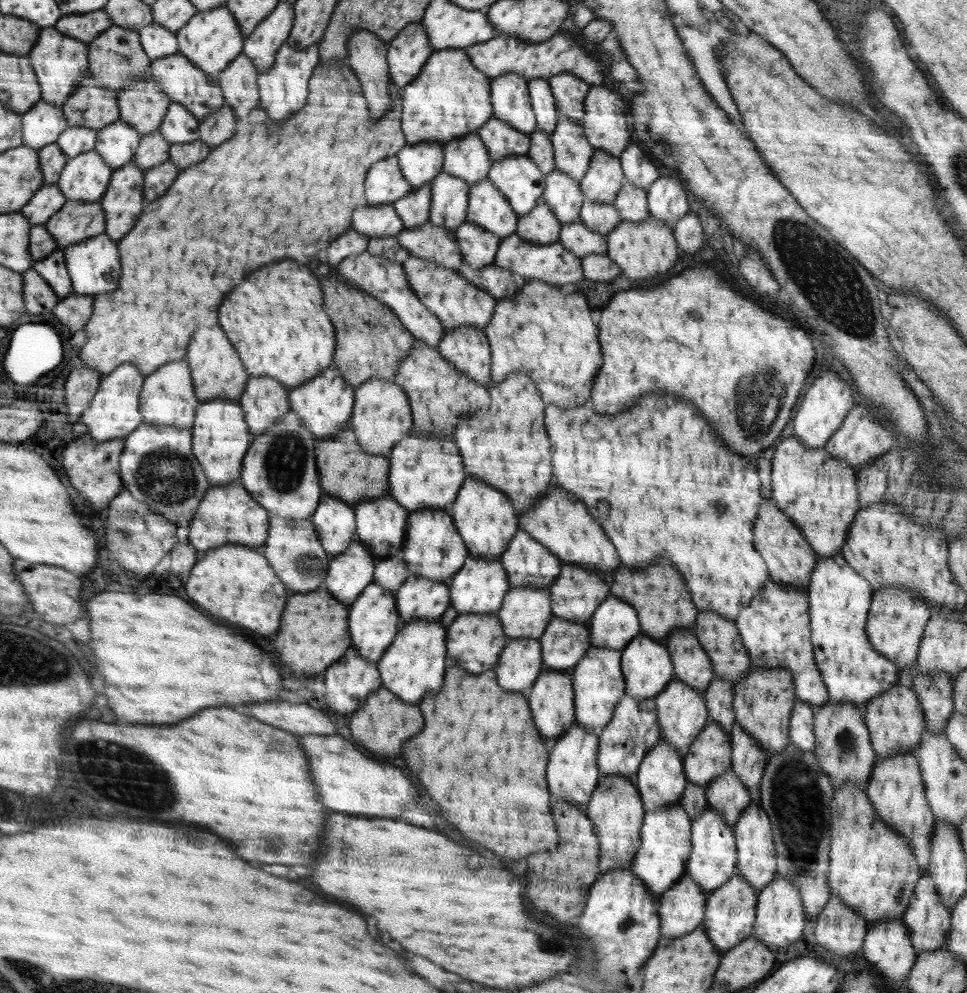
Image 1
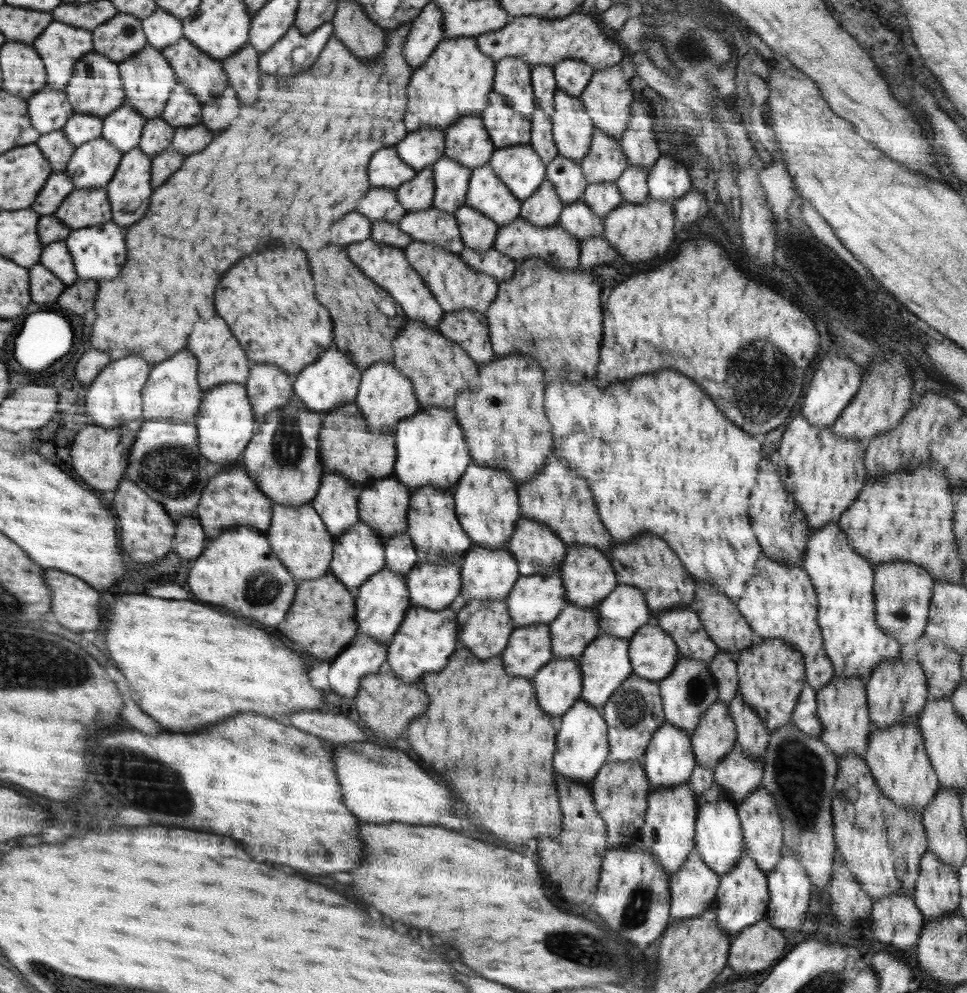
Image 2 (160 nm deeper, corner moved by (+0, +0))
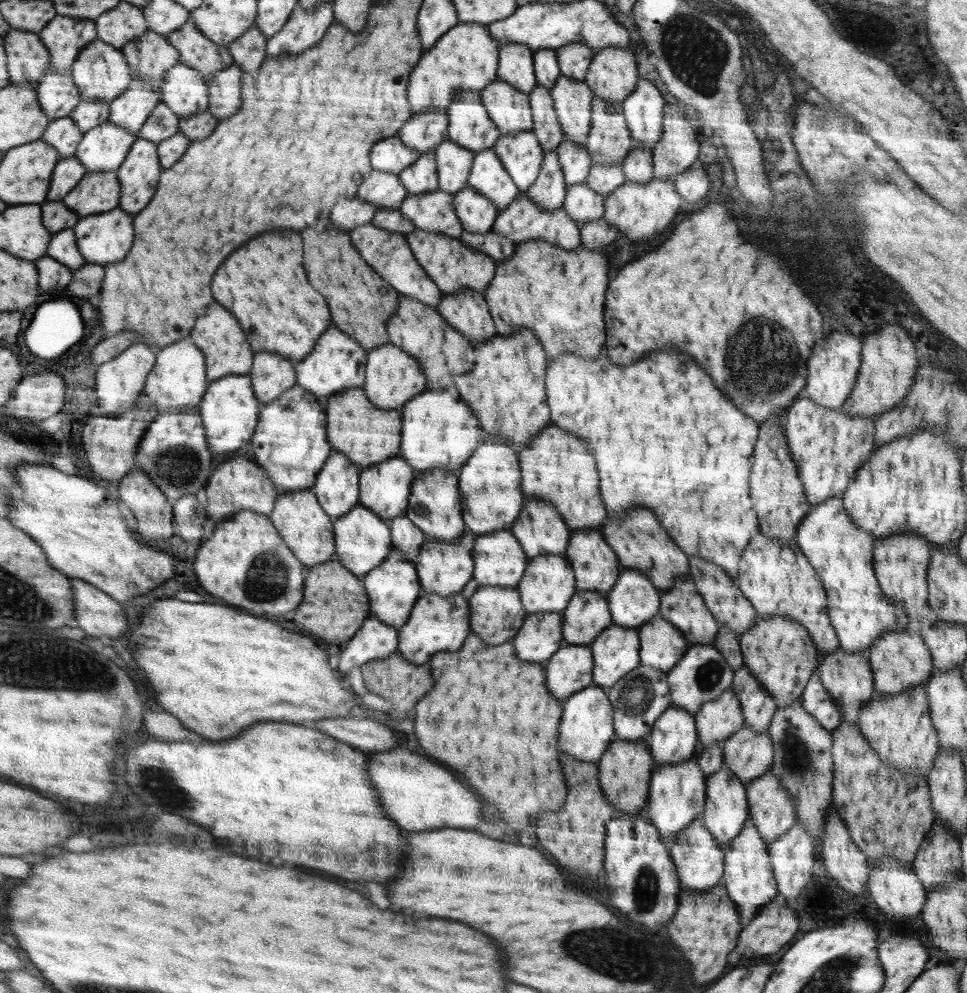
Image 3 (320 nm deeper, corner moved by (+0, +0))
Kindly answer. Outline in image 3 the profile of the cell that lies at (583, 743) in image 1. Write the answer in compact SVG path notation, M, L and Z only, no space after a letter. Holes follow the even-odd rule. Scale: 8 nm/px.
M592 684L565 700L564 724L560 724L560 748L576 760L598 764L610 748L615 731L614 706L606 691Z

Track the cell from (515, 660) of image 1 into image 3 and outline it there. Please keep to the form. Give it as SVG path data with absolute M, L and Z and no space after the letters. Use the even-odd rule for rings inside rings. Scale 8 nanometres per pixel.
M559 612L529 614L514 638L516 656L520 656L520 660L542 662L565 645L563 615Z

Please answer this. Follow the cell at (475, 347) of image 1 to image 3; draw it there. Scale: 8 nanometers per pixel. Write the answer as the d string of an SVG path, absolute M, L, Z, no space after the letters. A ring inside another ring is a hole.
M462 289L455 294L443 295L437 309L472 346L486 344L498 334L490 305L481 292Z

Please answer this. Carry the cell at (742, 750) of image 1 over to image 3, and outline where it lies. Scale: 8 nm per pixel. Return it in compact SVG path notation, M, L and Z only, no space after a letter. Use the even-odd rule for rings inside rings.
M744 666L735 670L730 688L739 698L744 715L744 727L754 732L768 730L772 717L777 710L776 701L768 695L761 682L752 676L752 671Z

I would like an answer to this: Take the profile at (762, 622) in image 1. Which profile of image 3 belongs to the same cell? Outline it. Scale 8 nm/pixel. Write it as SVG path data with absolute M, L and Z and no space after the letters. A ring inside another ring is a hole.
M764 534L752 536L748 548L744 550L740 559L739 570L735 582L758 616L762 616L763 619L768 615L786 615L800 623L808 630L820 658L840 647L836 631L827 613L827 594L823 582L795 540L770 540ZM783 548L793 550L796 556L793 564L780 557Z

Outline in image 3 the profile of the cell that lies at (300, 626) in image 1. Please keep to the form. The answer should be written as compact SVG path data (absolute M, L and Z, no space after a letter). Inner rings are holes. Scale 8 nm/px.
M336 560L310 568L308 592L300 608L296 610L294 622L310 636L342 646L358 634L360 626L363 626L364 620L368 618L368 610L371 610L371 604L362 579ZM306 616L324 616L324 618L306 618Z

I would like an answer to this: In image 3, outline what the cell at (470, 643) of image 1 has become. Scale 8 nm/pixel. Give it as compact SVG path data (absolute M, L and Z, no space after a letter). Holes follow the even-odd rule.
M478 587L469 598L471 601L472 632L476 632L486 644L502 644L514 638L527 618L522 597L515 587Z

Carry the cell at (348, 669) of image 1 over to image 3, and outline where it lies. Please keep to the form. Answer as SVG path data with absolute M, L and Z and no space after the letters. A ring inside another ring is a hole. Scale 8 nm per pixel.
M378 617L368 619L358 634L342 645L338 672L345 678L354 666L383 659L399 648L399 633Z

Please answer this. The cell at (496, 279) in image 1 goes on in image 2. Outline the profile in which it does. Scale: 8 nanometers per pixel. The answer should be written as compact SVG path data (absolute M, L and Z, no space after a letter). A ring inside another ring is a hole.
M465 246L459 255L473 269L493 276L493 279L496 279L498 283L514 278L514 262L509 256L502 254L493 246L485 251Z

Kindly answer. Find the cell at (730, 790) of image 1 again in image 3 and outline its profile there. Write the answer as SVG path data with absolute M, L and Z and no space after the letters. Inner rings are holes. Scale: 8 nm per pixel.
M743 726L722 744L724 766L745 786L770 770L774 749L767 730L759 733Z

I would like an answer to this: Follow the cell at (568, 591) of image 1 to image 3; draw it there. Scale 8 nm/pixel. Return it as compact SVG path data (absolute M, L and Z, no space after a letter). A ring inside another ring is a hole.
M601 530L574 531L565 557L575 572L577 590L606 595L619 580L619 558Z

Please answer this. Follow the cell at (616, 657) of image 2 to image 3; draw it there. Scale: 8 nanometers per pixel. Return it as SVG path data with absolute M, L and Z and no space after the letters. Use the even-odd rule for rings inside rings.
M612 624L589 644L594 657L594 685L608 690L641 664L639 632Z

